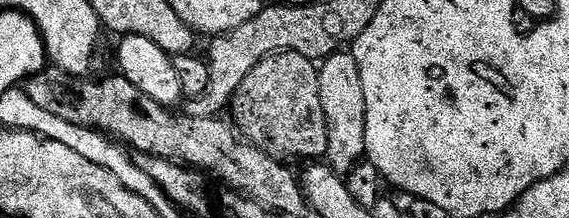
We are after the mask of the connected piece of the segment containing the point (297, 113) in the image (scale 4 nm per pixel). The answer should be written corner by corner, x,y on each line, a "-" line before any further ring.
299,52
268,54
262,62
255,64
255,68
247,72
247,80
243,80
243,84
239,84
239,88
233,93
231,103
231,122
241,137
260,148
267,147
270,154
285,160
324,159
327,152
327,116
323,116
323,100
319,100
318,69
318,63
314,59
299,56

